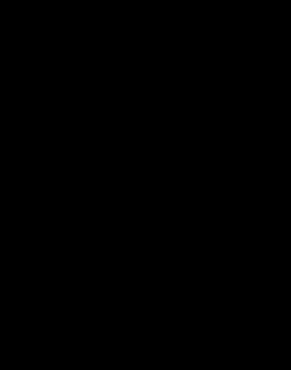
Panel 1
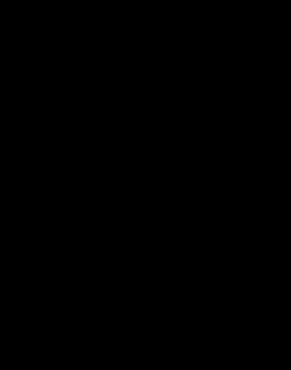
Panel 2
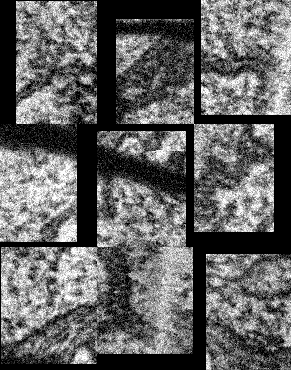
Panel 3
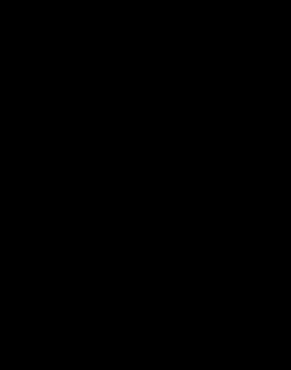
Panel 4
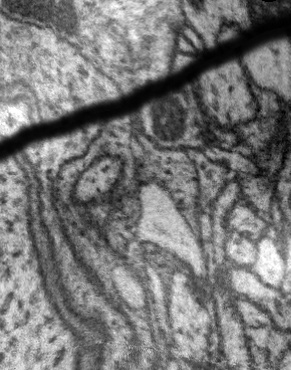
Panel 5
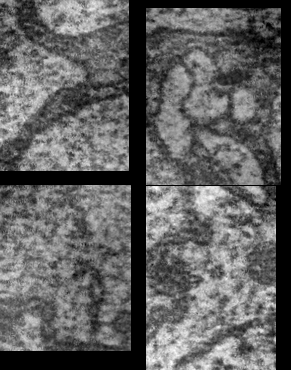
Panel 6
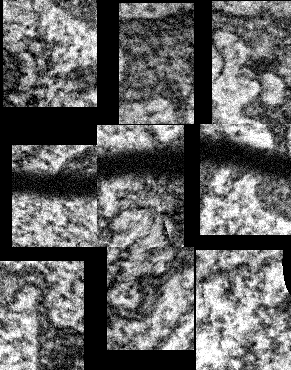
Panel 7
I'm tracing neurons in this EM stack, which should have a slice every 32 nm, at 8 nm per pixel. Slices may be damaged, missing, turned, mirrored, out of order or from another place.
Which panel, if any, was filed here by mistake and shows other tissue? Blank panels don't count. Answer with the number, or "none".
5

